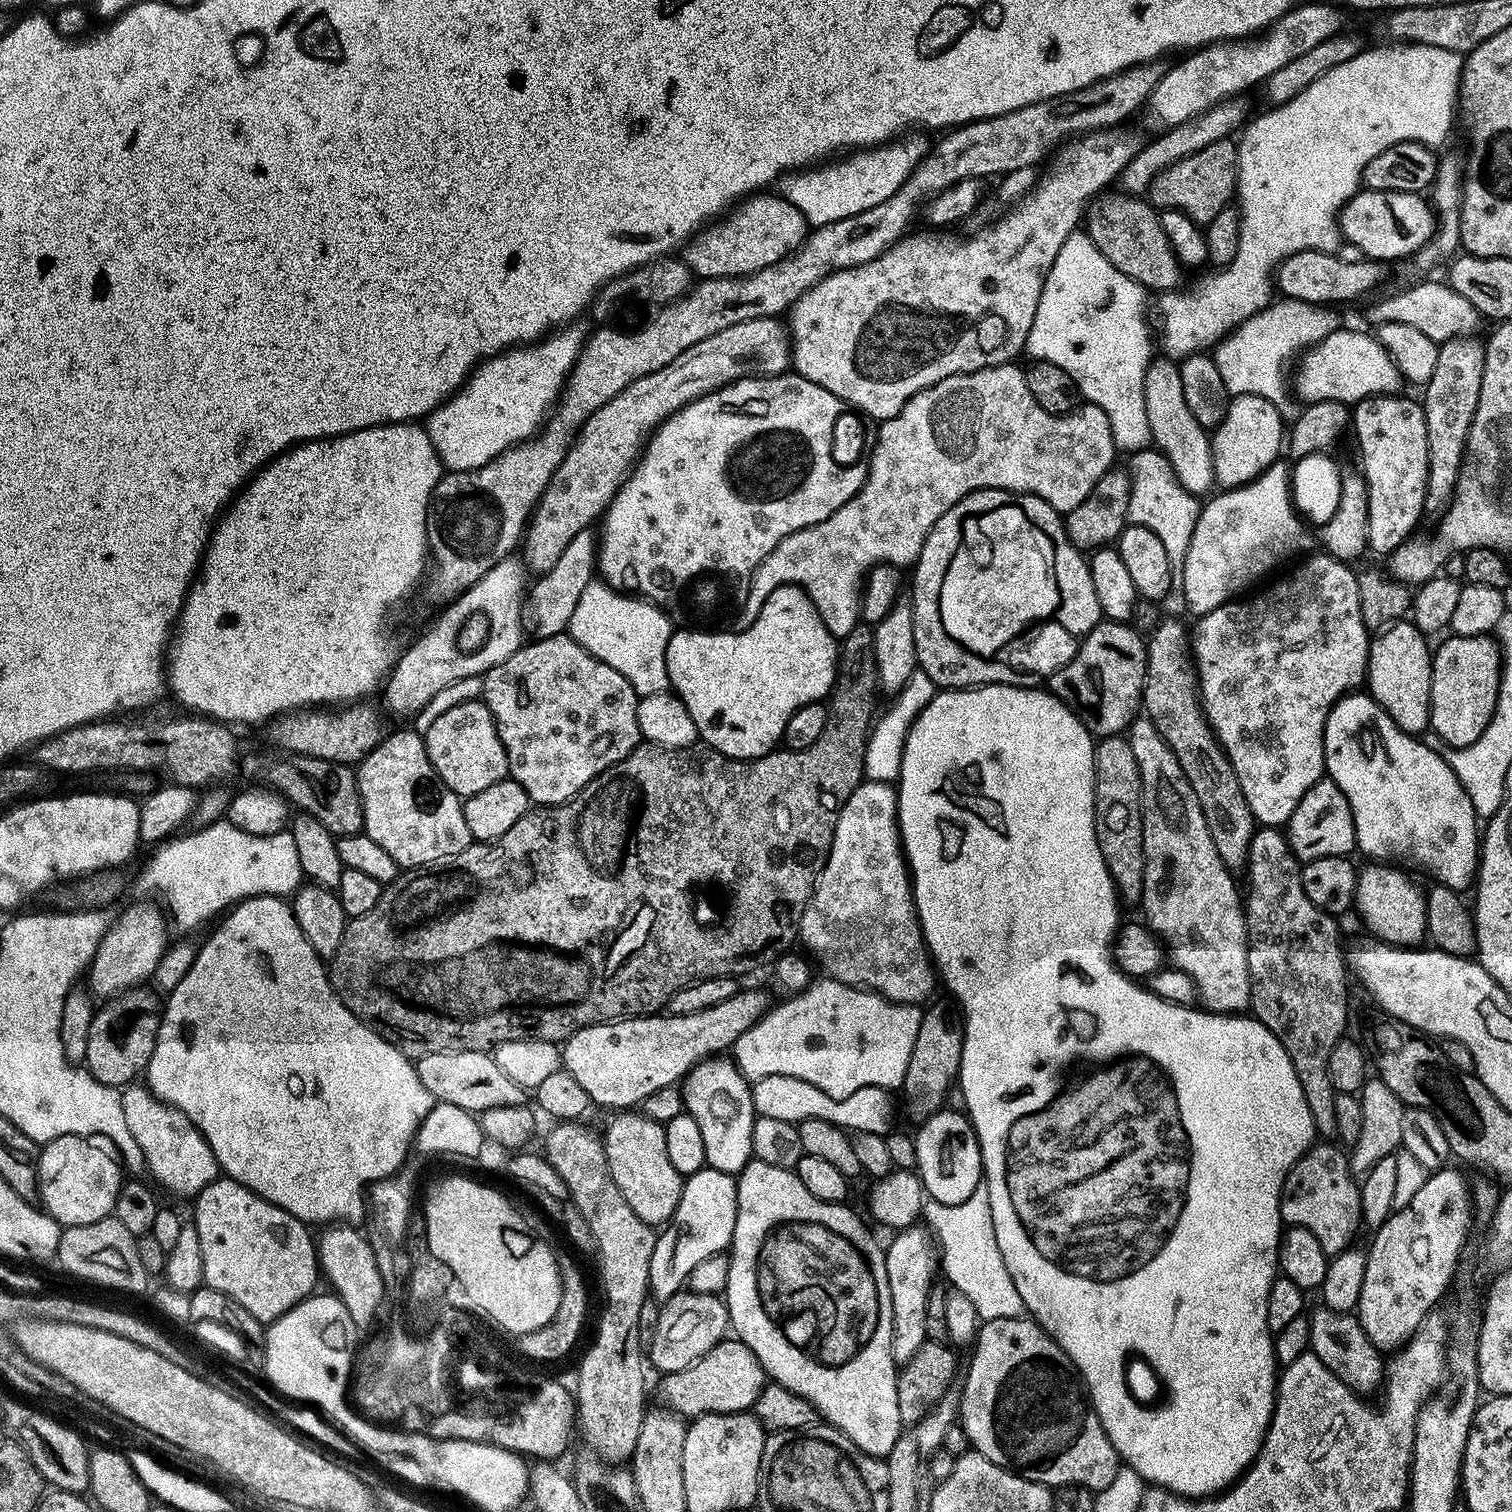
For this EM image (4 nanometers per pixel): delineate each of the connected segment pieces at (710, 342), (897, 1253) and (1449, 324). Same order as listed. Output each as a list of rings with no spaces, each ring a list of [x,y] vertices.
[[[763,316],[753,320],[743,320],[734,326],[726,326],[726,330],[718,330],[718,334],[710,334],[710,338],[702,338],[702,342],[694,342],[690,350],[682,350],[674,362],[662,366],[662,370],[654,370],[626,386],[614,398],[610,398],[598,410],[594,410],[584,420],[584,426],[573,439],[564,461],[552,476],[548,489],[536,501],[535,509],[526,526],[522,538],[522,559],[529,573],[543,574],[558,562],[562,550],[574,542],[574,534],[585,531],[589,526],[601,519],[608,509],[608,503],[616,497],[616,491],[628,478],[637,460],[640,459],[649,439],[650,433],[669,420],[680,408],[685,408],[692,400],[716,392],[720,388],[732,384],[749,374],[784,374],[790,368],[790,333],[779,319]]]
[[[912,1226],[907,1230],[895,1233],[892,1245],[887,1245],[884,1261],[886,1262],[886,1278],[890,1282],[890,1302],[892,1303],[892,1337],[890,1338],[890,1350],[897,1365],[902,1366],[923,1346],[926,1339],[926,1306],[928,1305],[927,1276],[934,1268],[937,1269],[937,1261],[923,1260],[920,1257],[922,1240],[919,1227]]]
[[[1424,280],[1421,284],[1412,284],[1409,288],[1404,288],[1401,292],[1378,301],[1369,310],[1368,316],[1376,326],[1394,322],[1414,326],[1414,330],[1422,330],[1426,338],[1441,345],[1445,340],[1461,335],[1465,331],[1464,320],[1477,319],[1478,313],[1475,306],[1466,298],[1462,298],[1462,294],[1455,292],[1447,282],[1440,281],[1439,284],[1436,280]]]

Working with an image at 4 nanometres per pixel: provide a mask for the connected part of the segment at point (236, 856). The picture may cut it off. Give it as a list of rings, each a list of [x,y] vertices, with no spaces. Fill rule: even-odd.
[[[224,818],[217,820],[215,824],[205,824],[198,830],[190,836],[180,834],[161,843],[153,851],[157,852],[149,858],[144,873],[136,880],[136,888],[142,895],[148,896],[153,892],[164,899],[173,922],[184,931],[181,933],[192,934],[199,924],[206,923],[211,916],[219,917],[225,910],[231,909],[242,900],[250,899],[251,896],[288,898],[301,887],[305,874],[298,862],[298,850],[294,847],[291,831],[254,836],[238,830]]]

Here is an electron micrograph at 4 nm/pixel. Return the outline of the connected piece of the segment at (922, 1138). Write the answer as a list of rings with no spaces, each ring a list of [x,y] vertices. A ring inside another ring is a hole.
[[[941,1110],[934,1113],[929,1120],[923,1121],[914,1132],[916,1145],[915,1171],[923,1191],[940,1203],[956,1204],[970,1198],[975,1188],[982,1181],[984,1163],[980,1157],[980,1143],[972,1121],[960,1110],[948,1112]]]

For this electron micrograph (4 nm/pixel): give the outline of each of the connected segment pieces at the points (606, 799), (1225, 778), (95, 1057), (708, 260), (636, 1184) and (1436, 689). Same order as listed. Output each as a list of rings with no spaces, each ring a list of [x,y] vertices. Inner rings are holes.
[[[868,626],[854,627],[850,630],[848,636],[843,637],[842,643],[839,645],[838,675],[835,684],[832,685],[830,699],[827,701],[828,717],[826,718],[826,726],[822,729],[822,734],[819,736],[818,742],[814,742],[814,746],[806,746],[806,750],[798,750],[797,752],[773,750],[753,760],[736,760],[732,756],[727,756],[707,746],[667,748],[661,744],[641,742],[636,745],[636,749],[634,749],[629,756],[622,758],[617,764],[607,768],[602,775],[594,777],[577,796],[573,796],[572,799],[565,802],[565,804],[533,807],[525,816],[518,818],[518,822],[514,822],[514,826],[510,826],[510,830],[506,830],[506,834],[502,834],[502,838],[498,838],[495,842],[489,844],[484,842],[473,842],[469,844],[466,850],[462,850],[457,856],[452,857],[450,863],[445,867],[449,867],[445,872],[428,870],[423,874],[413,875],[416,877],[414,877],[413,880],[406,881],[405,884],[401,886],[400,892],[396,889],[396,886],[385,887],[378,898],[378,906],[374,906],[374,910],[370,910],[370,914],[359,918],[352,918],[347,921],[344,933],[342,934],[342,940],[338,945],[338,950],[330,957],[330,963],[327,965],[326,971],[328,974],[328,981],[332,983],[332,988],[336,992],[336,996],[362,1023],[374,1029],[382,1039],[395,1041],[397,1039],[396,1036],[401,1036],[402,1039],[409,1040],[410,1043],[416,1044],[417,1053],[465,1052],[466,1050],[488,1052],[490,1046],[501,1044],[507,1040],[550,1040],[553,1042],[563,1042],[567,1040],[569,1036],[573,1036],[577,1028],[585,1028],[591,1024],[610,1024],[613,1020],[626,1020],[634,1016],[651,1016],[659,1013],[661,1009],[667,1005],[671,996],[678,990],[682,990],[691,984],[697,984],[699,980],[714,978],[715,976],[740,978],[743,972],[748,972],[751,968],[756,968],[759,964],[766,963],[767,960],[769,960],[769,962],[775,961],[781,953],[791,949],[788,947],[790,947],[792,943],[794,945],[797,943],[800,919],[806,910],[812,892],[816,888],[816,880],[820,876],[820,871],[823,870],[824,863],[828,860],[828,855],[832,849],[834,830],[836,829],[836,823],[840,817],[842,806],[848,801],[850,794],[854,794],[854,790],[865,779],[864,751],[868,743],[870,743],[868,727],[871,726],[872,715],[876,712],[876,692],[878,693],[879,682],[880,679],[876,673],[876,655],[874,654],[874,646],[872,645],[872,628]],[[706,878],[722,878],[722,880],[728,882],[728,886],[730,886],[730,894],[728,894],[724,900],[718,900],[718,904],[720,904],[720,934],[706,934],[706,932],[700,932],[700,930],[696,928],[696,916],[694,916],[694,914],[688,914],[688,912],[694,912],[692,908],[688,908],[694,900],[696,900],[696,904],[698,904],[698,900],[716,904],[714,894],[708,894],[708,898],[706,898]]]
[[[1161,619],[1159,626],[1147,637],[1146,647],[1148,661],[1144,675],[1143,715],[1154,722],[1154,730],[1158,730],[1166,746],[1174,750],[1174,758],[1178,758],[1178,766],[1182,766],[1182,774],[1186,782],[1190,782],[1198,806],[1202,806],[1210,838],[1214,838],[1222,862],[1230,870],[1243,869],[1248,862],[1250,838],[1258,825],[1252,819],[1252,811],[1228,755],[1200,707],[1196,666],[1190,655],[1189,629],[1184,629],[1176,620]]]
[[[144,986],[129,988],[121,996],[107,1001],[104,1008],[93,1015],[90,1022],[90,1042],[86,1042],[86,1070],[98,1082],[123,1089],[137,1079],[136,1076],[147,1069],[152,1051],[156,1045],[156,1035],[160,1029],[161,1013],[158,1011],[155,991]]]
[[[752,194],[741,199],[727,215],[701,228],[683,245],[682,259],[697,277],[748,276],[785,260],[804,243],[810,225],[798,206],[780,194],[764,195],[768,194]]]
[[[624,1110],[616,1116],[608,1124],[608,1129],[602,1132],[602,1143],[604,1145],[604,1157],[608,1163],[608,1173],[614,1182],[614,1186],[618,1186],[618,1190],[622,1194],[622,1198],[626,1198],[626,1202],[630,1206],[630,1210],[634,1210],[634,1214],[638,1214],[638,1218],[642,1218],[642,1222],[653,1226],[663,1225],[671,1220],[674,1210],[680,1201],[680,1189],[682,1187],[682,1178],[678,1174],[678,1170],[674,1170],[674,1165],[670,1162],[670,1153],[666,1151],[666,1134],[664,1133],[664,1124],[651,1116],[639,1114],[632,1110]]]
[[[1448,634],[1444,638],[1432,652],[1428,722],[1431,731],[1436,731],[1449,744],[1449,749],[1455,750],[1478,742],[1490,722],[1498,702],[1502,653],[1499,643],[1491,635]]]

